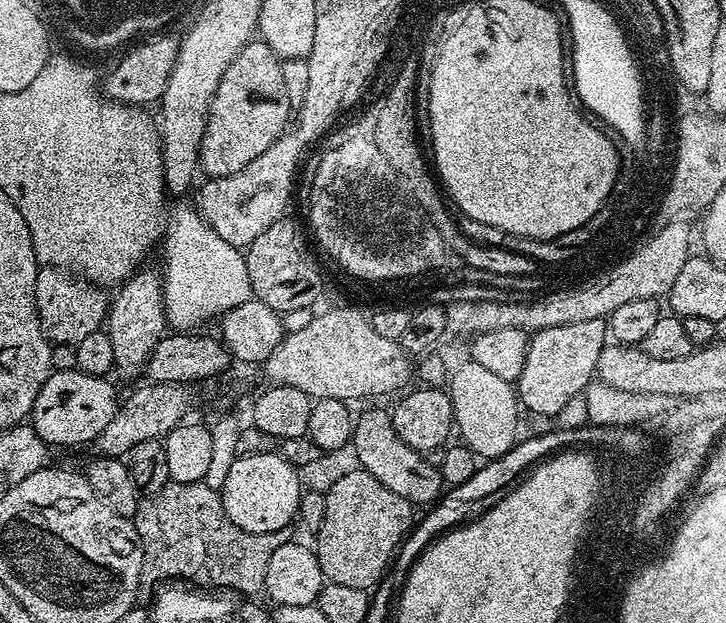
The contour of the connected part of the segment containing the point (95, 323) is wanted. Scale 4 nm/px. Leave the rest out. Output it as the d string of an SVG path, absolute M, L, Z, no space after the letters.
M44 266L36 273L36 313L44 331L44 337L52 344L77 344L89 334L101 331L108 319L110 296L101 285L69 274L65 269Z

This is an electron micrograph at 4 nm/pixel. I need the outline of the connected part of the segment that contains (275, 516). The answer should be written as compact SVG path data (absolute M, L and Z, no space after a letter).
M240 454L230 468L224 488L219 491L220 501L234 526L242 526L250 534L277 532L297 519L302 495L300 476L293 464L274 454Z

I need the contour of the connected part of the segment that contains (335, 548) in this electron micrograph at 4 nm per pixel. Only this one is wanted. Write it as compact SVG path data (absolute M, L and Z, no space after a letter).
M355 471L326 488L322 526L314 532L314 551L327 583L372 590L383 576L385 579L405 536L414 527L414 505L394 490L386 490L369 472Z

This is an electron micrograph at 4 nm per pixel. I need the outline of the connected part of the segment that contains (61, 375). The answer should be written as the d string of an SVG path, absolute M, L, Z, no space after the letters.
M77 367L61 372L53 371L46 378L32 407L30 423L38 438L57 449L76 448L79 444L91 445L98 434L106 430L106 425L110 418L114 418L118 407L116 388L110 381L108 376L91 376Z

